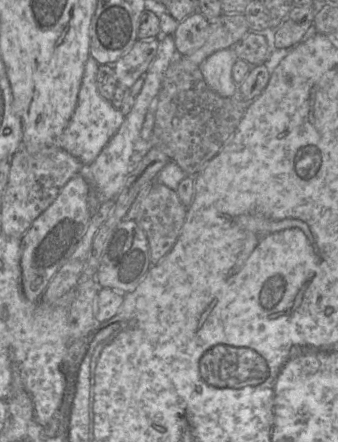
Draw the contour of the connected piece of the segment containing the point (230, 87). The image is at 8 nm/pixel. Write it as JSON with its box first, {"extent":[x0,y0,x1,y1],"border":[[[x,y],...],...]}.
{"extent":[199,48,238,97],"border":[[[226,48],[214,52],[199,65],[207,85],[222,97],[230,97],[237,92],[238,84],[232,77],[237,59],[234,50]]]}

